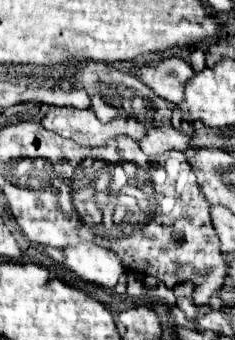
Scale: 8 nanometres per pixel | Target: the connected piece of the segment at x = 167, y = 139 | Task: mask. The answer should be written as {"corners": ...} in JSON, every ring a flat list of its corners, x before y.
{"corners":[[184,122,182,128,172,128,172,126,150,126,146,128,144,138,138,140,138,146,142,148,142,152,146,154,164,154,168,150,180,150,180,152,188,152,190,148,186,146,186,142,192,136,192,124]]}

